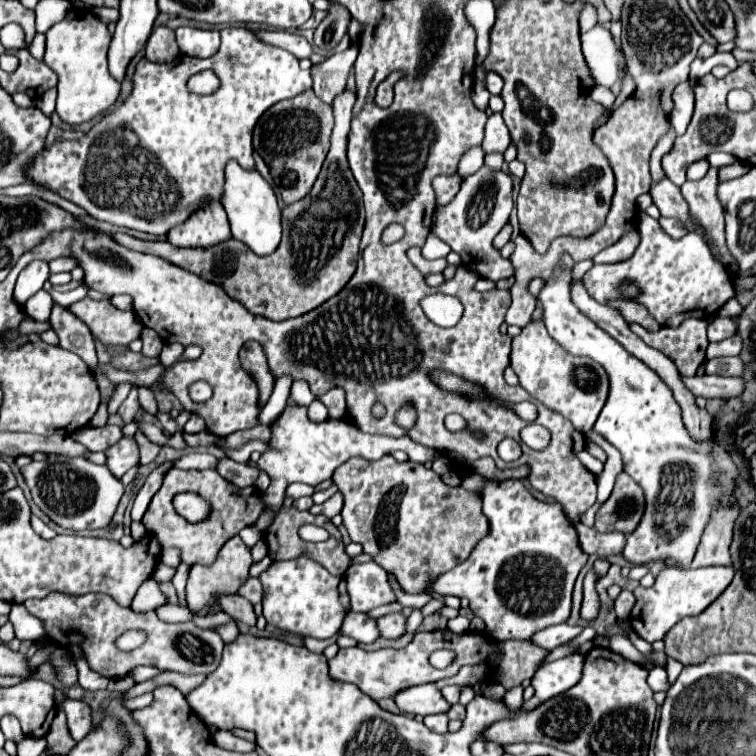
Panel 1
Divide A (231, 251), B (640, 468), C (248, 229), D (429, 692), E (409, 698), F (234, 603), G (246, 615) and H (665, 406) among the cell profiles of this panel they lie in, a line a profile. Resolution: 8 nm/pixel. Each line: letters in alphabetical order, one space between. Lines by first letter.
A
B H
C
D E
F G

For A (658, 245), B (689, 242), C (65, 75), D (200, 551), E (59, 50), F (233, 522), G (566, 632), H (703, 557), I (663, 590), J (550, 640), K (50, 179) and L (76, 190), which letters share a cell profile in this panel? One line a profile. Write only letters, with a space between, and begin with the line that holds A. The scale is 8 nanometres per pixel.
A B
C E
D F
G J
H
I
K L

